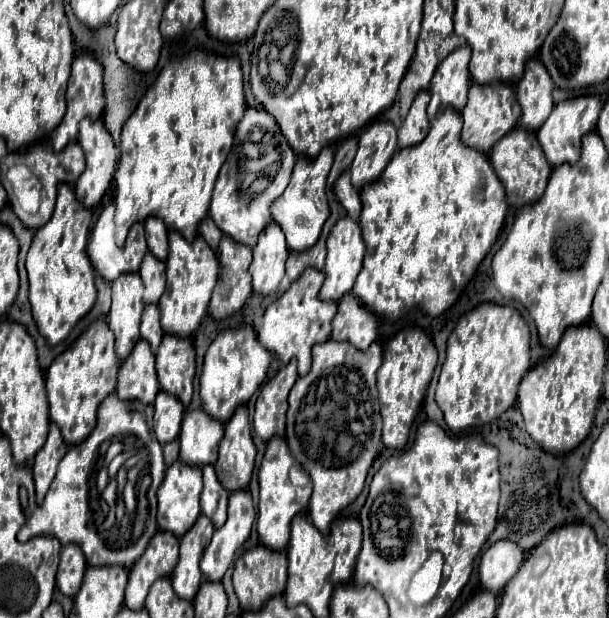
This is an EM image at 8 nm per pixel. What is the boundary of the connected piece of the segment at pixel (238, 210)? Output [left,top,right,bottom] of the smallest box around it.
[209,108,295,248]

